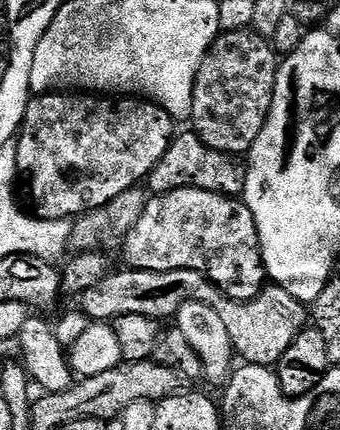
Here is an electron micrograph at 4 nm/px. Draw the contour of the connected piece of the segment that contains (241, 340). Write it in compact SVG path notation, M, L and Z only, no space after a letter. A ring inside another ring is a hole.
M185 268L184 270L168 270L167 272L153 272L152 270L125 270L126 272L111 271L110 274L98 282L94 288L82 292L80 296L80 306L83 311L91 317L94 322L113 322L128 314L140 314L141 316L162 316L177 317L179 310L190 300L202 301L210 304L219 312L228 328L228 334L234 343L234 351L245 363L265 364L267 366L277 365L281 357L285 354L294 339L307 327L308 308L295 298L293 291L286 286L267 286L262 289L262 293L251 300L232 300L225 295L217 283L208 279L207 273L197 272L195 268Z

